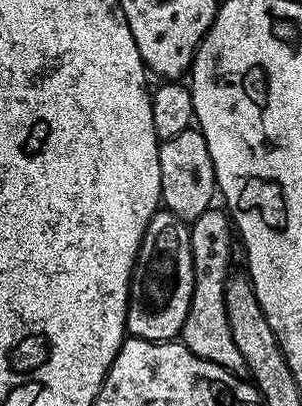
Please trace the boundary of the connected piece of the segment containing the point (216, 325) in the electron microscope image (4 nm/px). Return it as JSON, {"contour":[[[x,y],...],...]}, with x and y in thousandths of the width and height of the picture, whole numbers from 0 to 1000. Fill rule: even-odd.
{"contour":[[[695,510],[626,554],[626,596],[639,631],[639,724],[593,837],[646,874],[798,924],[815,916],[815,904],[805,894],[805,872],[791,865],[791,855],[778,855],[778,835],[765,835],[745,744],[745,702],[765,680],[755,653],[772,643],[772,594],[778,603],[778,567],[742,512]]]}

